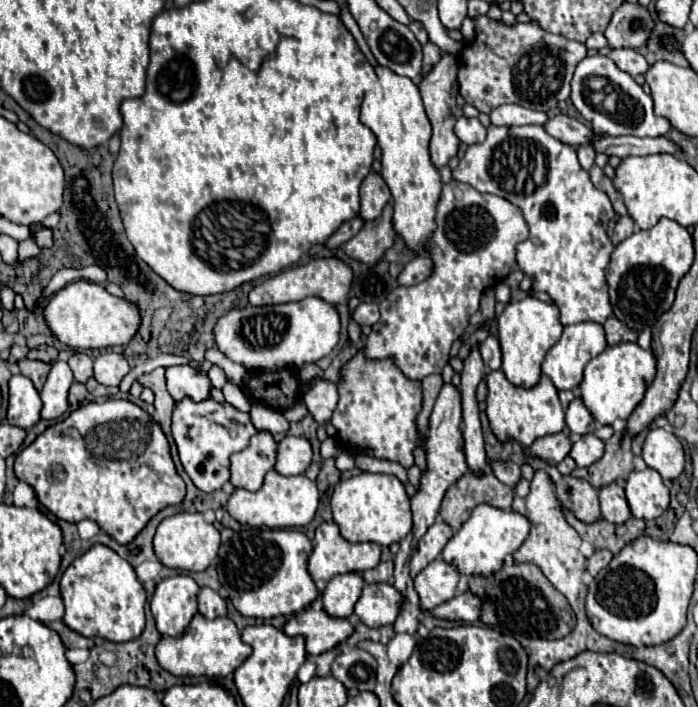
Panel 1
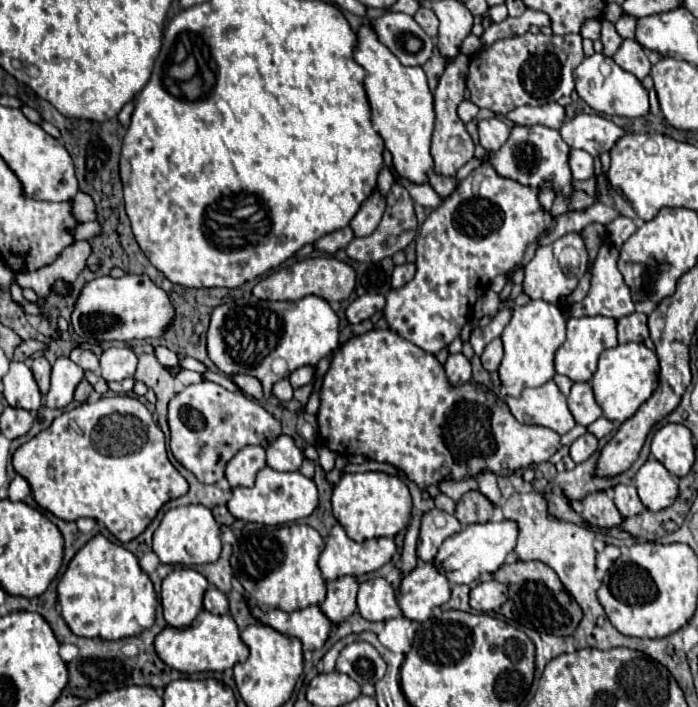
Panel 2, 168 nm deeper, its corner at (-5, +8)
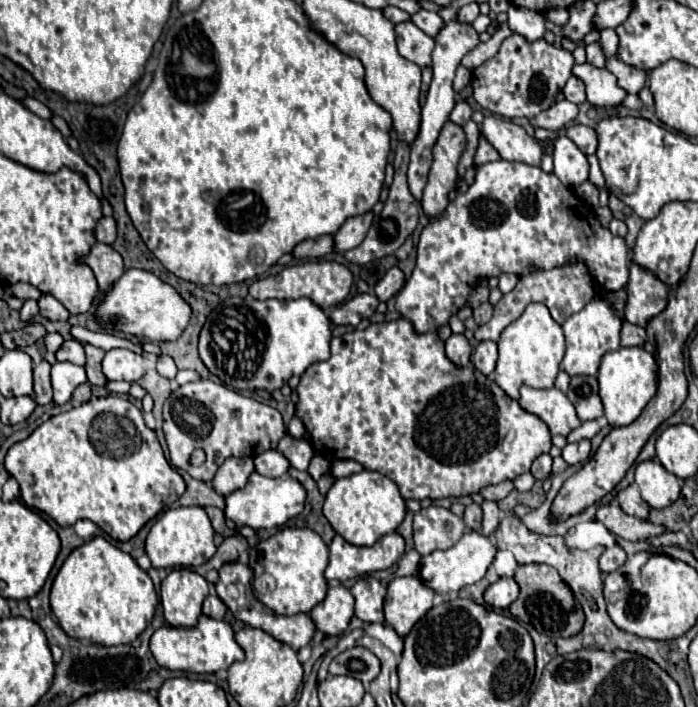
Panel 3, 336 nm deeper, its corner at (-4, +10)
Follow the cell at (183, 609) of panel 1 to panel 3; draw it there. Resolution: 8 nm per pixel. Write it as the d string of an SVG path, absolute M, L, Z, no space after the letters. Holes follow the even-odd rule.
M188 568L172 570L162 580L160 600L164 618L170 626L194 626L202 614L202 602L208 596L206 578Z

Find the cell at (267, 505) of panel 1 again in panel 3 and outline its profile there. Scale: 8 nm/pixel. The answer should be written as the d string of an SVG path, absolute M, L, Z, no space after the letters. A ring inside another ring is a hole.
M254 472L244 488L234 490L230 496L226 496L226 518L230 518L238 528L240 526L250 526L254 530L276 528L286 524L290 518L298 516L304 510L304 504L306 504L306 488L298 480L290 476L268 478Z

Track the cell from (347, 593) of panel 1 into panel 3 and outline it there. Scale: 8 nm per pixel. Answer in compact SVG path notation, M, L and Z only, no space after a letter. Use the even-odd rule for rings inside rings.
M342 584L330 586L326 598L312 608L310 618L326 636L338 636L348 628L354 616L354 596Z

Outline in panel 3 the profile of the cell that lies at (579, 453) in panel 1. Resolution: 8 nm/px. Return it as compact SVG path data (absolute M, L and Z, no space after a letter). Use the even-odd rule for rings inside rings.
M580 440L574 444L566 444L566 448L562 450L562 458L568 464L580 464L588 458L590 454L590 440Z

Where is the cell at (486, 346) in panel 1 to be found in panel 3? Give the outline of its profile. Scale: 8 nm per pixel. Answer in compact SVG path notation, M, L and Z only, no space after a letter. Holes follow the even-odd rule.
M480 342L474 350L472 362L474 366L482 372L482 374L490 374L496 368L496 360L498 360L498 346L496 342Z

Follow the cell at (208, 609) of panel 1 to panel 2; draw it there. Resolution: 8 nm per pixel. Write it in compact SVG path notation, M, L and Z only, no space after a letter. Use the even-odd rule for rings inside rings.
M213 584L209 586L207 594L205 594L205 602L203 602L205 610L211 614L229 614L229 604L227 598L221 590L217 590Z

